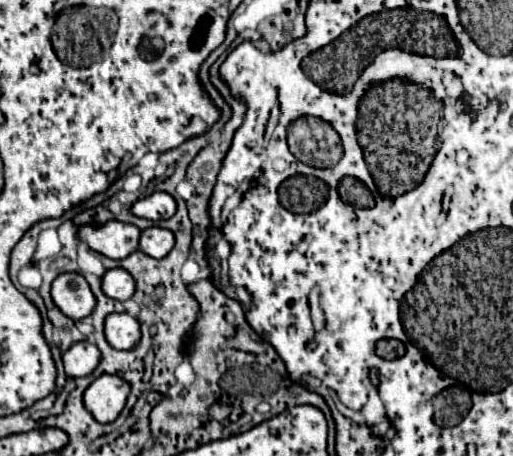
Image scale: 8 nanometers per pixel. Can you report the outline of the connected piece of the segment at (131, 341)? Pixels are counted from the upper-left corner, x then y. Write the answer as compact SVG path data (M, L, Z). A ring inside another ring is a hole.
M110 313L104 319L104 335L114 349L132 349L140 341L140 325L128 313Z

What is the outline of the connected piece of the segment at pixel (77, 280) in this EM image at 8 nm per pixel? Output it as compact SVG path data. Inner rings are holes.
M62 273L52 283L52 301L54 305L70 319L80 321L88 313L92 313L96 299L86 283L86 279L78 273Z

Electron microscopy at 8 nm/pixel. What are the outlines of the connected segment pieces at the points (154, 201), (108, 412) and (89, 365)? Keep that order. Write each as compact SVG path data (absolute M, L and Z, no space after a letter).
M152 193L144 199L138 199L130 211L136 215L136 217L144 217L144 219L150 219L150 221L160 221L160 219L168 219L176 213L176 201L172 199L172 195L168 193Z
M100 375L84 391L84 407L98 423L112 423L128 397L128 383L116 375Z
M80 341L74 343L64 355L64 371L68 377L84 377L88 375L100 361L100 351L94 341Z

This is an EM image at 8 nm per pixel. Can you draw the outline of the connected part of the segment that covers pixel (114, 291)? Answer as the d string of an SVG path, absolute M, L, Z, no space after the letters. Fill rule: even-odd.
M120 267L106 269L104 275L100 277L100 283L102 283L104 295L108 295L112 299L118 299L118 301L126 301L134 293L132 277L124 269L120 269Z

